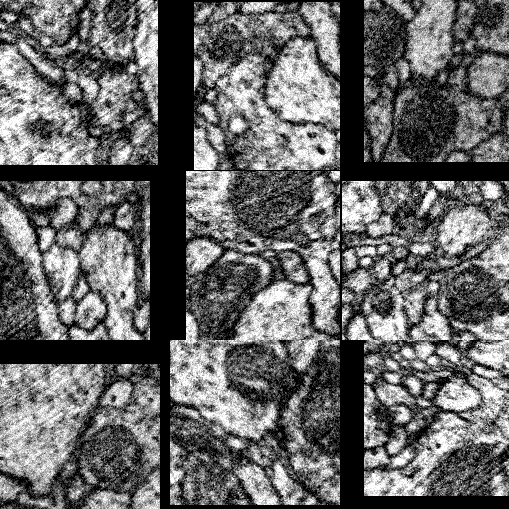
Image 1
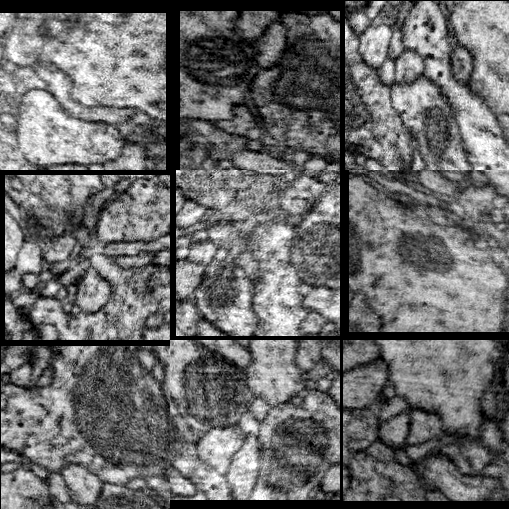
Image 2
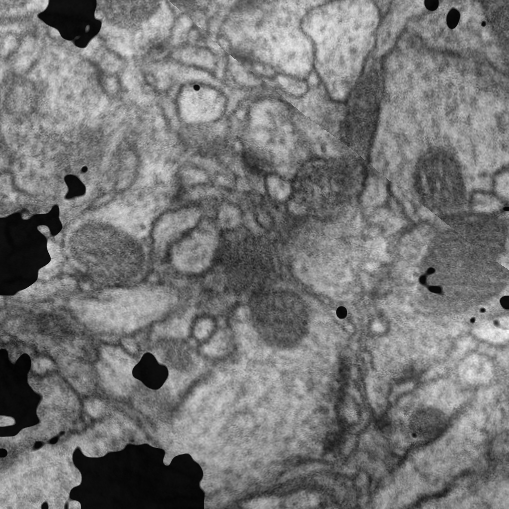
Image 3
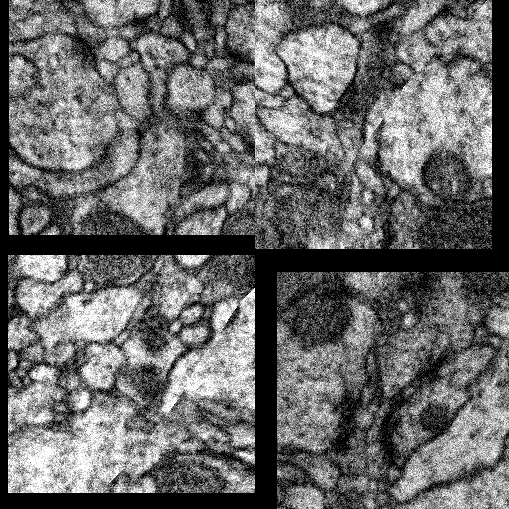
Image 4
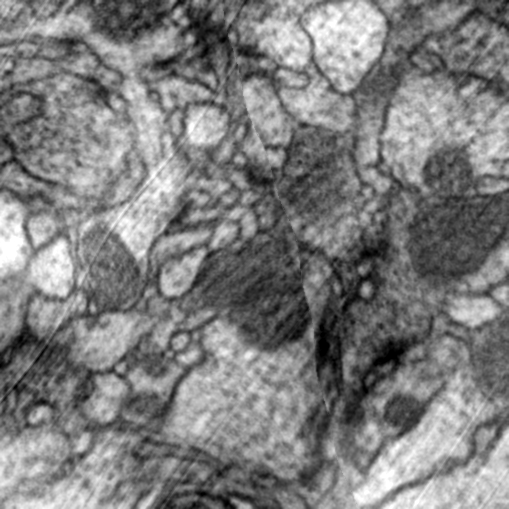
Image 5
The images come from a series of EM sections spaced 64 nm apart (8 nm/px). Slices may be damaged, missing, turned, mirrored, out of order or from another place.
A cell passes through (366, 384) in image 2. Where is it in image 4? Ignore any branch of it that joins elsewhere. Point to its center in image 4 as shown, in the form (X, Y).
(99, 372)

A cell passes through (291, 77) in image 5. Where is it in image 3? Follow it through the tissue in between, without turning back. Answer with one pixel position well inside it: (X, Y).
(288, 85)

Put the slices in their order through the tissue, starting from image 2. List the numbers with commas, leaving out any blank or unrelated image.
2, 1, 3, 5, 4

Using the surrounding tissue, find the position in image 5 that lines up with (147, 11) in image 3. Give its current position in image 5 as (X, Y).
(151, 29)

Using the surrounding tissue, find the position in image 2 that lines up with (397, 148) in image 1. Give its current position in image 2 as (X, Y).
(269, 484)

